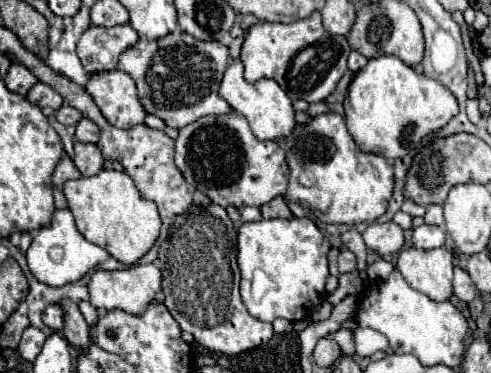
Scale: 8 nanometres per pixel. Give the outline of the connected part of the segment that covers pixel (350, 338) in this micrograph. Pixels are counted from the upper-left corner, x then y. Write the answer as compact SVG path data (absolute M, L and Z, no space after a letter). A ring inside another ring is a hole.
M342 328L332 334L332 338L338 342L340 350L344 356L354 356L356 354L356 344L354 344L354 332L350 328Z

